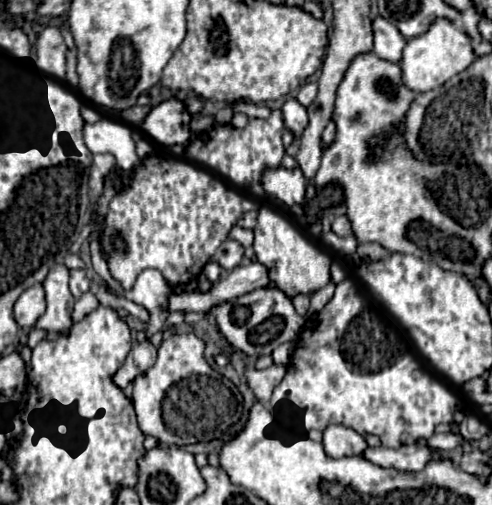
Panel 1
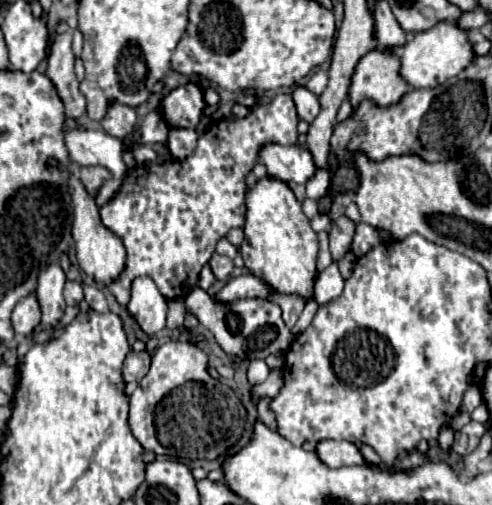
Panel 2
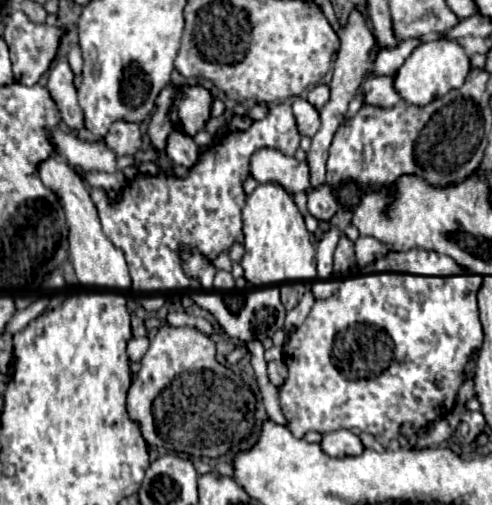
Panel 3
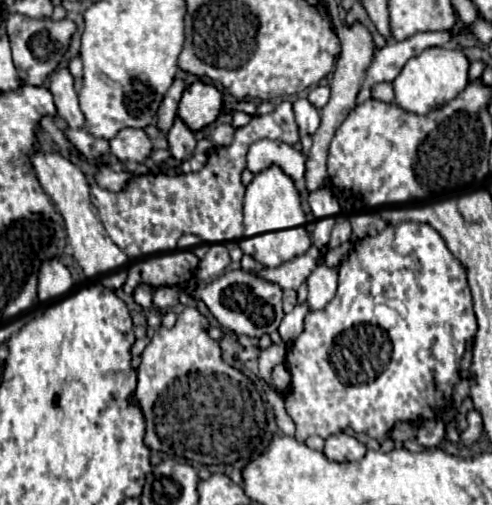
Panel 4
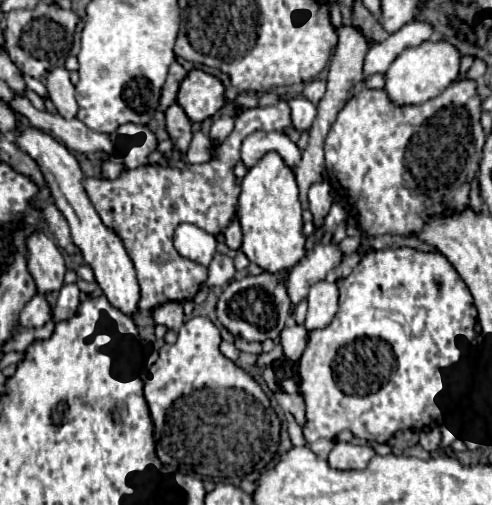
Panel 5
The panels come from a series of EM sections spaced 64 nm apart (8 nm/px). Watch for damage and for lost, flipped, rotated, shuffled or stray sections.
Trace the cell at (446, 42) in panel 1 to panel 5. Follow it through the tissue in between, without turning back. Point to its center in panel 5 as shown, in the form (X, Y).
(418, 74)

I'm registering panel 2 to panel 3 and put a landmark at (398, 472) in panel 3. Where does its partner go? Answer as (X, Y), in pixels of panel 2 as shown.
(399, 482)

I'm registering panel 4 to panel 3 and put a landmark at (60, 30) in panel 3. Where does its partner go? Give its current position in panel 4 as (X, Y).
(62, 28)

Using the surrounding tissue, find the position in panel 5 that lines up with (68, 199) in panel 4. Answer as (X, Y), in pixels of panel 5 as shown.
(64, 187)

